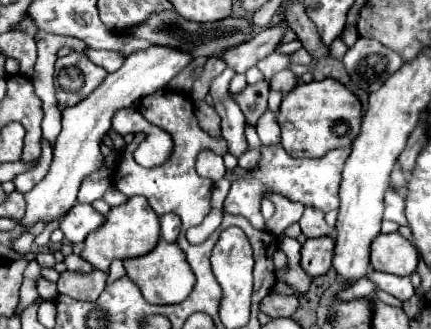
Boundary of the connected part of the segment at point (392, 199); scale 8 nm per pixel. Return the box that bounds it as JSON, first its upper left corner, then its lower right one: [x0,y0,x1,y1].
[383,189,407,225]

